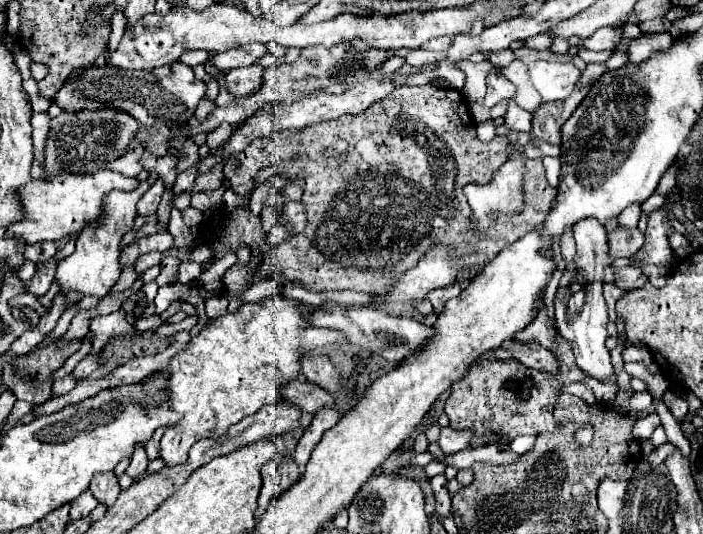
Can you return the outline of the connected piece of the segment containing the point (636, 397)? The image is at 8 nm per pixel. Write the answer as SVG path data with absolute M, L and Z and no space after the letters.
M643 391L643 393L633 393L633 397L631 397L631 409L643 411L643 409L647 409L647 407L651 405L651 401L653 401L653 397L651 397L651 393L647 393L647 391Z

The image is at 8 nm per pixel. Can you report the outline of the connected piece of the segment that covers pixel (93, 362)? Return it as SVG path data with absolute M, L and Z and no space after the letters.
M89 355L89 357L85 357L85 359L73 369L73 379L85 379L85 377L89 377L95 369L97 369L97 357Z

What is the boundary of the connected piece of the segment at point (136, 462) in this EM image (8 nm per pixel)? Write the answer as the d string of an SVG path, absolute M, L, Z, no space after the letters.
M137 445L137 447L135 447L135 453L133 453L133 457L131 457L131 463L129 463L129 467L127 467L125 473L127 473L131 479L141 479L141 477L145 475L145 471L147 471L147 465L149 465L147 453L145 453L145 449L143 449L141 445Z

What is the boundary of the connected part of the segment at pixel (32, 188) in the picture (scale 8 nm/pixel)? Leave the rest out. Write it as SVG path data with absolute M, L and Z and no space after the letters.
M97 171L91 175L59 175L53 179L33 179L25 187L21 187L21 201L25 205L25 219L7 229L5 237L17 235L27 243L43 243L43 241L59 241L69 239L73 233L83 231L89 223L97 223L101 219L103 201L109 191L133 191L137 189L137 177L125 177L115 171Z

